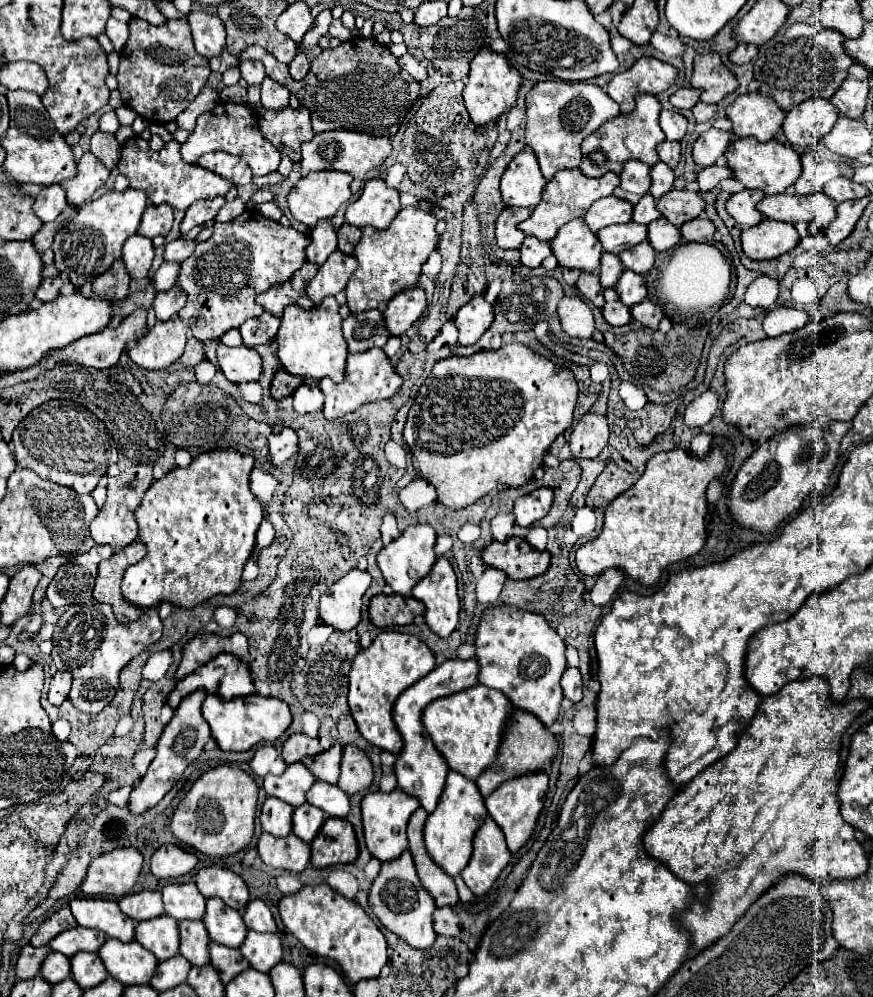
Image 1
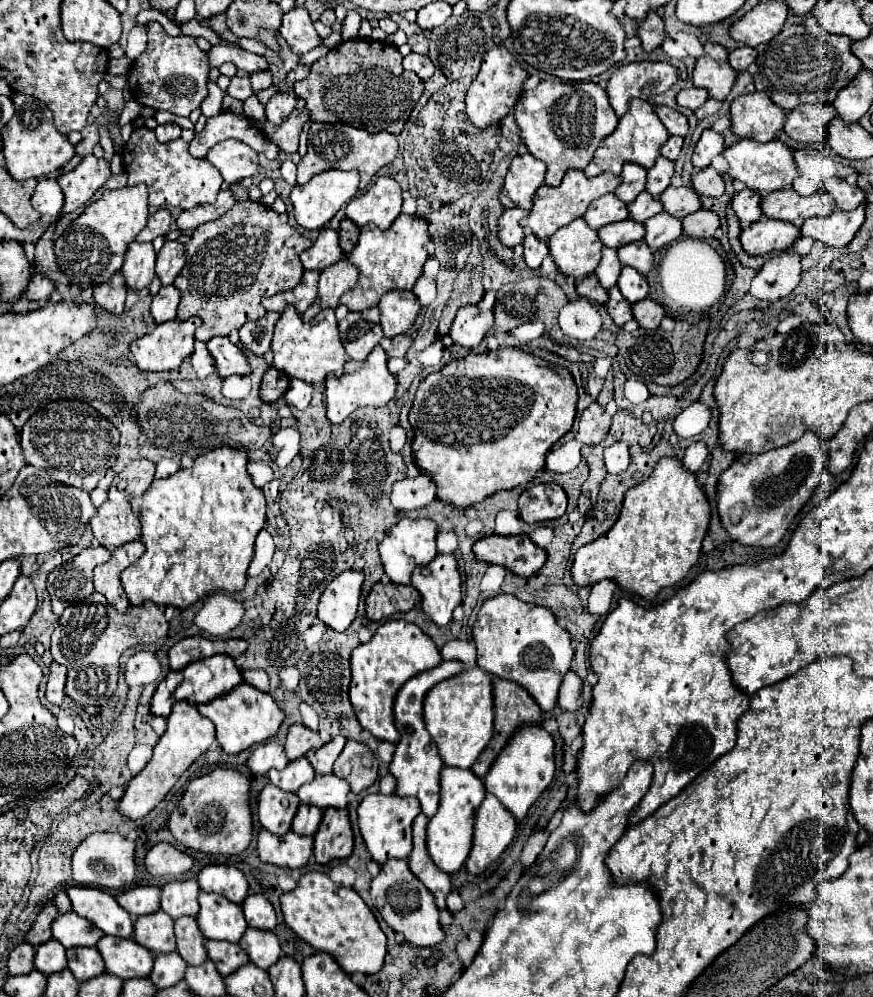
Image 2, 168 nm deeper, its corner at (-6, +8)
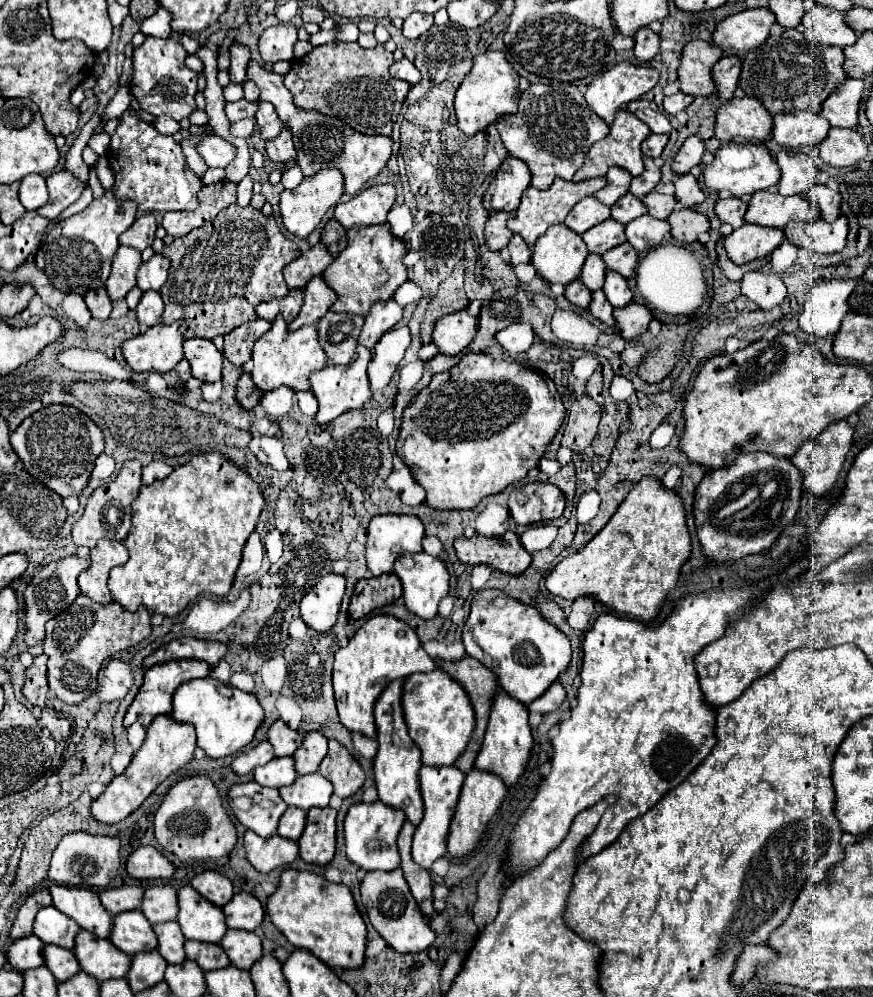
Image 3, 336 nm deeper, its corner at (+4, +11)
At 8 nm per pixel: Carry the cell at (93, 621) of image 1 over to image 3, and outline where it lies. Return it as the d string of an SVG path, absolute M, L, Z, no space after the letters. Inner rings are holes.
M79 594L67 610L47 622L43 652L49 656L47 680L51 694L65 704L79 704L95 694L97 674L103 662L145 640L151 634L149 620L151 614L145 608L139 608L137 612L127 612L117 602L103 606L93 602L85 594Z

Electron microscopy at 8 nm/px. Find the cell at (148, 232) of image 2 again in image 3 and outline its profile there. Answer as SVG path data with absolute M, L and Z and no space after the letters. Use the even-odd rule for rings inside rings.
M143 214L133 222L133 226L129 230L125 230L121 234L119 242L123 242L123 246L131 246L131 248L141 252L141 250L145 250L147 246L153 244L155 230L157 230L155 216L153 214Z

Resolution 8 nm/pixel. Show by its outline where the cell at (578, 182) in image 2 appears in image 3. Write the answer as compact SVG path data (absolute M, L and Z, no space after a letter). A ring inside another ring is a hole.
M557 178L555 182L553 182L553 186L549 188L549 190L545 190L545 192L539 192L537 188L533 188L533 186L529 186L525 192L523 192L523 198L521 198L521 204L519 204L519 208L517 208L517 212L515 212L515 218L513 220L509 220L507 222L507 226L509 226L509 230L513 232L513 234L519 234L529 246L539 238L539 236L543 236L545 232L547 232L547 228L549 226L553 226L553 224L561 224L563 220L565 220L565 216L569 214L569 210L579 202L579 200L583 200L583 198L587 198L587 196L593 196L597 190L601 190L605 186L605 178L591 178L591 180L585 180L585 182L565 182L565 180L561 180L561 178Z

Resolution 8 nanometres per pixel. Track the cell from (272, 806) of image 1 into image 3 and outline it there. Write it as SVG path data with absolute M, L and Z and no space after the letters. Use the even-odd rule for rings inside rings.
M243 782L243 784L233 784L227 792L229 800L237 796L247 796L253 800L253 806L249 810L239 810L231 806L235 818L247 828L259 834L261 838L269 838L277 832L277 822L287 810L287 804L281 800L279 790L275 788L265 788L257 782Z

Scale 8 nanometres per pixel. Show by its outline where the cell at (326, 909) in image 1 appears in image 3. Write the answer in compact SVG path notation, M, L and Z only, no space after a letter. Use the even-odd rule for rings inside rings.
M285 870L277 892L267 900L267 912L295 948L313 952L329 968L359 968L363 964L367 930L347 886L333 884L313 872Z

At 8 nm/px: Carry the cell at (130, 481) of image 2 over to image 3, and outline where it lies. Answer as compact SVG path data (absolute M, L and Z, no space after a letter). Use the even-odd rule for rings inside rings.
M129 460L123 464L121 472L113 482L107 482L99 486L87 500L83 516L75 522L71 530L71 538L75 546L87 546L93 548L97 540L107 538L107 540L125 540L129 530L131 530L131 504L139 494L141 486L141 464L137 460Z

